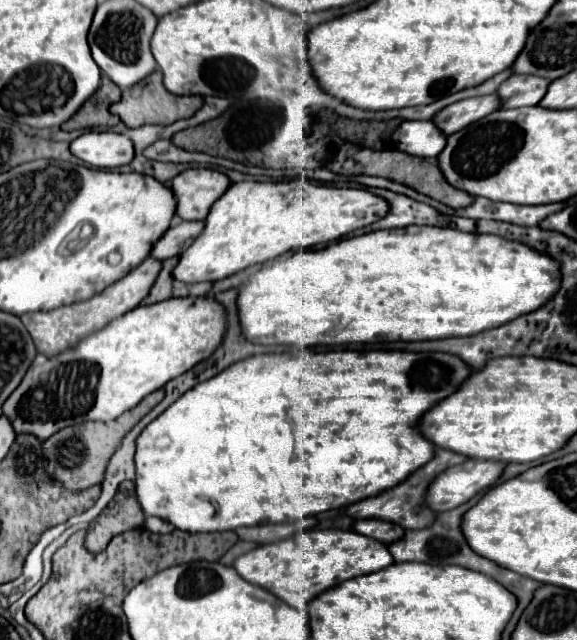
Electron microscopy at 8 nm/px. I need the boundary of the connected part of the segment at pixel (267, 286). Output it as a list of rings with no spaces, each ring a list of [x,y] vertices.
[[[408,226],[408,228],[394,228],[394,230],[378,230],[370,234],[362,234],[356,238],[342,240],[338,244],[332,244],[322,250],[300,250],[288,258],[274,260],[270,266],[264,266],[256,274],[250,276],[250,280],[242,286],[238,296],[238,312],[240,312],[240,324],[244,328],[244,338],[256,344],[290,344],[290,346],[330,346],[330,344],[376,344],[376,342],[412,342],[412,340],[436,340],[436,338],[450,338],[450,336],[472,336],[480,334],[490,328],[498,328],[522,314],[530,314],[544,306],[554,292],[560,288],[560,262],[552,256],[540,254],[528,244],[514,242],[500,238],[496,234],[472,234],[472,232],[460,232],[452,228],[436,228],[436,226]]]

